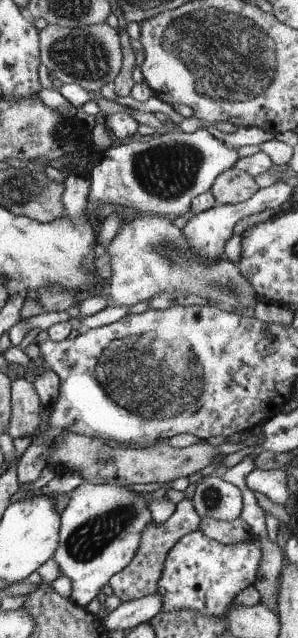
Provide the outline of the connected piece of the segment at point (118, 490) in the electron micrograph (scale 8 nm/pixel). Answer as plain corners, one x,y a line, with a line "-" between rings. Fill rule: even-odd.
105,482
99,485
81,483
68,493
67,506
59,516
59,542
52,558
61,575
71,580
69,598
80,607
86,607
95,599
99,588
135,556
141,532
153,522
147,505
155,498
139,498
141,493

